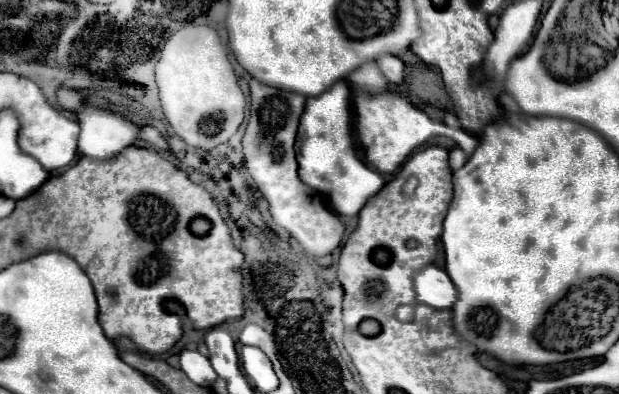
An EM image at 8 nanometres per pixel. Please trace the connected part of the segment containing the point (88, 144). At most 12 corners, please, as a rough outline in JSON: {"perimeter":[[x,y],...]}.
{"perimeter":[[99,107],[79,109],[79,155],[107,159],[139,127]]}

